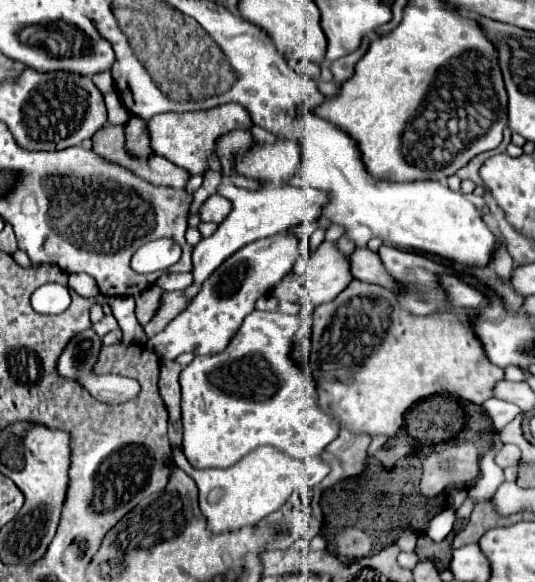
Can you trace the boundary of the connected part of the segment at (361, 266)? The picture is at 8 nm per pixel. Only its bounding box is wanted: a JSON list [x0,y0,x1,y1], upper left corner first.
[349,248,399,292]

